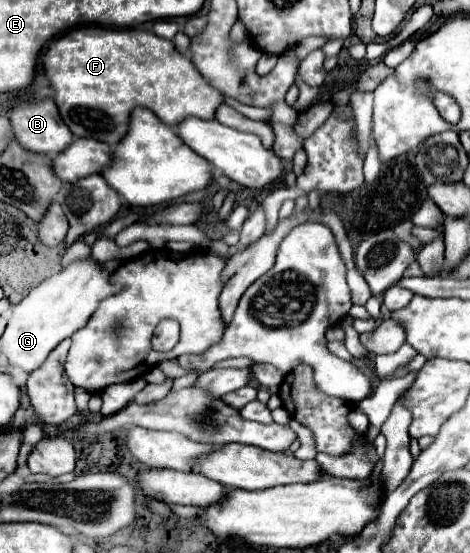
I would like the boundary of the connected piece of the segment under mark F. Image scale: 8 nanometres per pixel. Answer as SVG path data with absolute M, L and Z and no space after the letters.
M73 27L47 45L41 63L71 133L99 139L111 147L125 135L133 107L147 107L159 119L177 125L189 115L213 119L215 109L223 103L223 95L203 79L191 59L181 55L171 41L143 29Z

